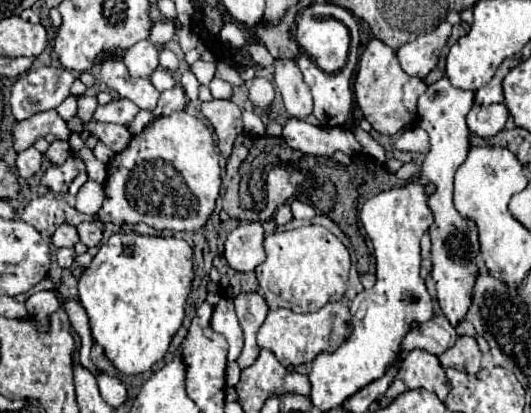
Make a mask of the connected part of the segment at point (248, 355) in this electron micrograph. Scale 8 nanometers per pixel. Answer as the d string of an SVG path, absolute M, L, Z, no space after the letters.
M240 294L233 300L240 326L244 330L244 350L238 358L238 366L252 366L260 354L257 344L257 334L262 322L266 320L268 306L260 294Z

